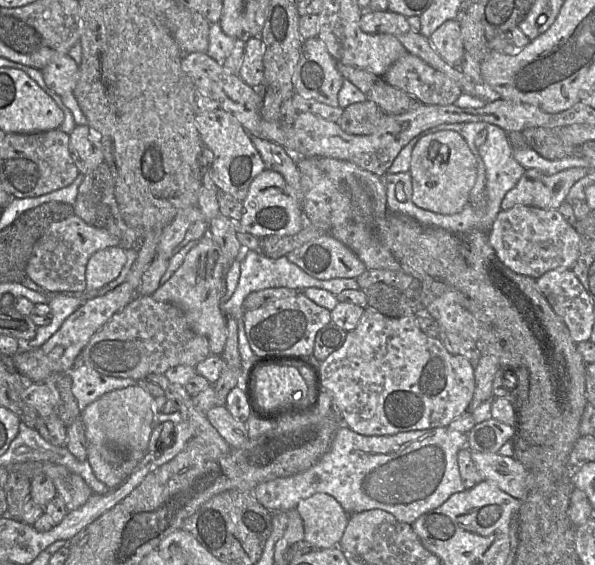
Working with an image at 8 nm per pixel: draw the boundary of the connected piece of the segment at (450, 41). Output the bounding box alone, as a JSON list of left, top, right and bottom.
[428,20,465,68]

